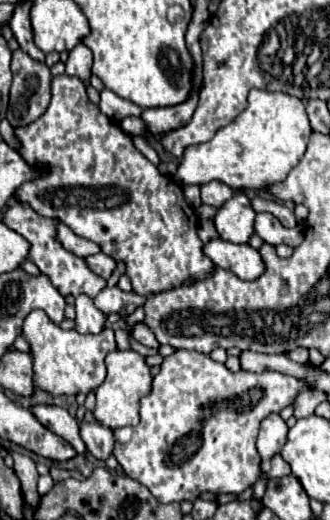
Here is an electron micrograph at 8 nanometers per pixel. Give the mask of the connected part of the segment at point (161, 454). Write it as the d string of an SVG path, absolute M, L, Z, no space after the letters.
M174 351L164 357L160 373L152 379L150 393L140 399L140 423L114 431L114 457L126 475L146 485L160 503L194 501L204 491L240 495L262 475L260 455L256 451L260 421L284 405L294 405L294 397L302 389L306 389L302 381L278 371L250 373L240 369L232 373L226 365L198 351Z

